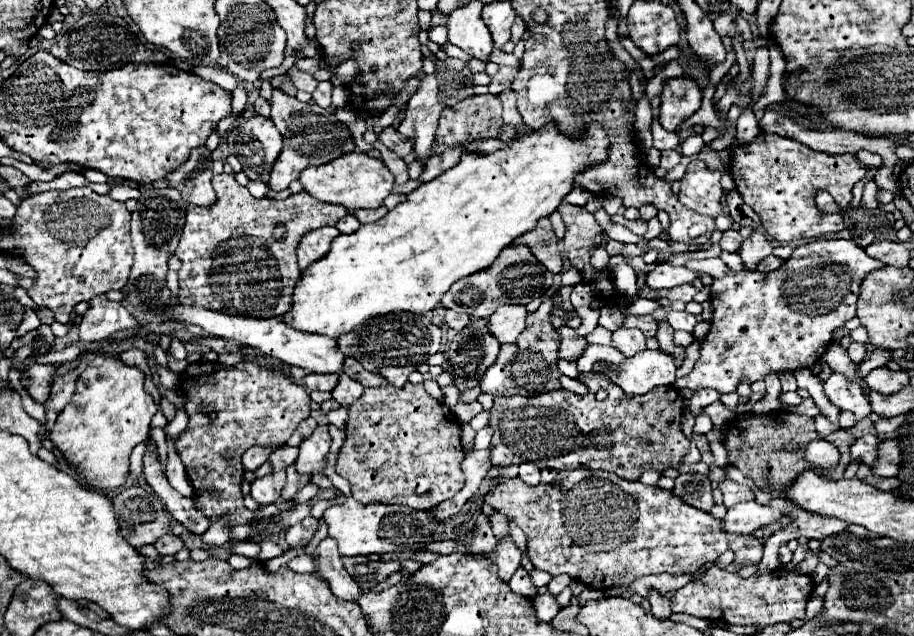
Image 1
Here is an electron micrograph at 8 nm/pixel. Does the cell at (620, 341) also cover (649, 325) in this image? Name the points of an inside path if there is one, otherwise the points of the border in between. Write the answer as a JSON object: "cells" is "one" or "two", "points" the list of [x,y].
{"cells":"two","points":[[624,326],[627,328],[638,328],[640,331],[642,331],[642,333],[644,333],[644,335],[647,338]]}

